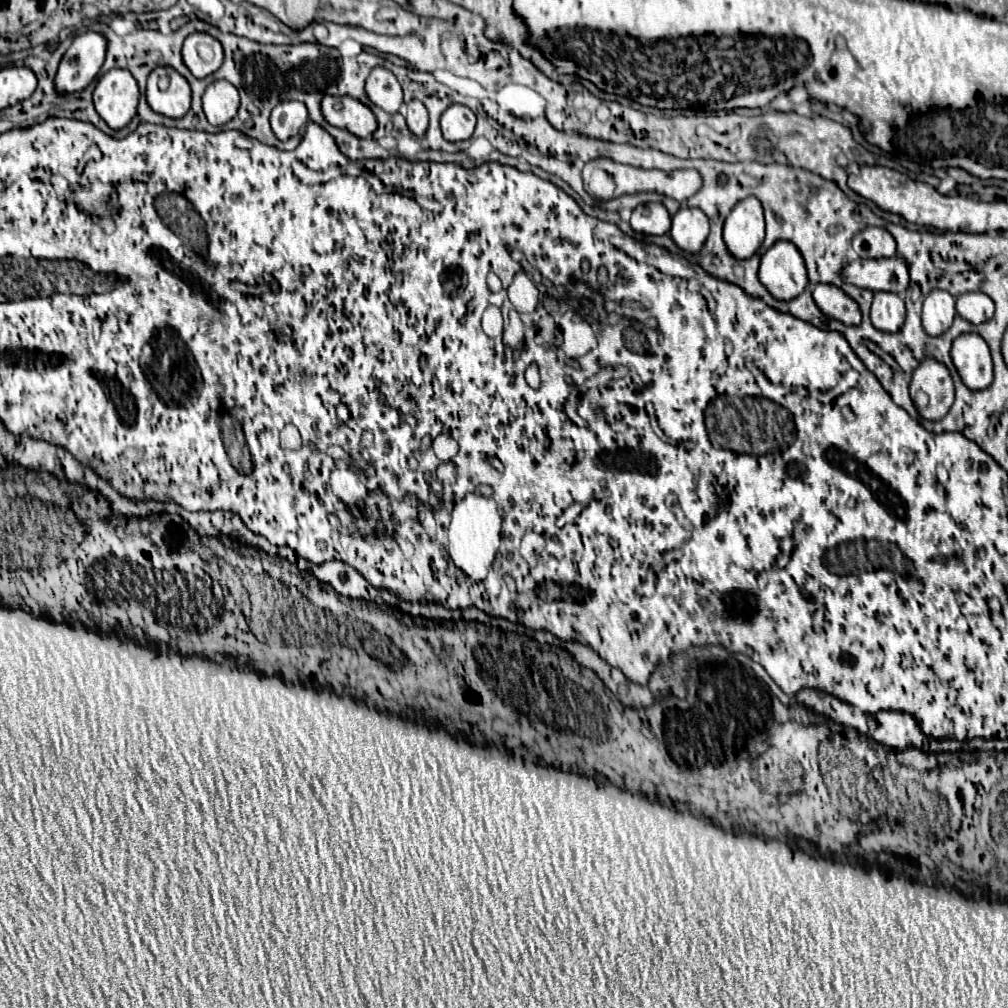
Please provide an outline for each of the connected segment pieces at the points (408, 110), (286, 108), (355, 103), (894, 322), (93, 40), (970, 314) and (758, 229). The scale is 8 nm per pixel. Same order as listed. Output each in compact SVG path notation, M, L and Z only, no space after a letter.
M411 100L405 104L405 118L407 118L407 126L415 136L423 136L427 132L429 126L429 114L427 108L423 106L423 102L419 100Z
M285 100L279 102L271 112L271 128L279 140L287 140L291 136L297 136L309 122L307 106L297 100Z
M327 94L321 102L321 110L323 110L325 120L331 126L349 130L351 134L361 136L361 138L373 134L377 128L377 120L375 120L373 112L355 98Z
M875 292L871 306L871 322L881 332L899 332L905 322L905 302L899 294Z
M87 30L75 36L71 48L65 52L59 72L55 76L57 90L61 94L79 92L87 88L103 66L107 54L107 38L101 32Z
M965 292L965 294L957 296L957 312L961 318L965 318L973 324L981 324L993 316L995 304L983 292Z
M755 196L741 200L725 218L723 240L735 258L751 258L765 238L765 214Z

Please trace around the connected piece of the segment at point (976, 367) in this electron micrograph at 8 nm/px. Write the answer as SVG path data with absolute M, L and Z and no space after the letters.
M961 334L951 348L953 364L971 390L983 390L993 382L993 360L987 342L979 334Z

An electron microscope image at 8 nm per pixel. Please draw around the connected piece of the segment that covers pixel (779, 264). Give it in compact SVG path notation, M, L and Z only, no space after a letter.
M787 240L775 242L761 256L759 280L777 300L799 296L807 288L807 266L799 248Z

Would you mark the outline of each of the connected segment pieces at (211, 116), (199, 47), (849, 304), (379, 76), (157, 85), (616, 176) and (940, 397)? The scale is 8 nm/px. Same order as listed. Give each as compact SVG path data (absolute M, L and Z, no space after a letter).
M215 80L203 94L203 110L213 126L227 124L239 108L239 92L227 80Z
M195 32L183 44L183 62L197 78L205 78L223 64L223 46L211 34Z
M815 284L813 298L821 312L829 318L837 318L847 326L861 324L861 310L853 298L849 298L843 290L831 284Z
M387 68L371 70L367 84L365 84L365 92L373 104L377 104L379 108L383 108L389 114L395 114L403 104L403 90L401 90L395 74L391 74L391 70L387 70Z
M159 66L149 74L147 102L163 116L181 118L191 108L191 88L177 70Z
M595 158L591 162L585 164L583 168L583 180L585 184L589 182L589 176L593 172L593 168L603 168L605 172L609 172L617 184L615 188L615 196L623 196L623 194L635 194L635 192L659 192L665 194L669 198L675 198L679 202L689 200L703 184L703 178L697 170L673 170L673 172L663 172L663 170L643 170L643 168L635 168L635 166L627 166L627 164L619 164L619 162L611 162L611 158Z
M923 358L923 362L915 368L911 388L921 388L929 396L927 408L919 410L927 420L941 420L955 400L955 386L953 378L943 366L943 362L935 362L933 358Z

